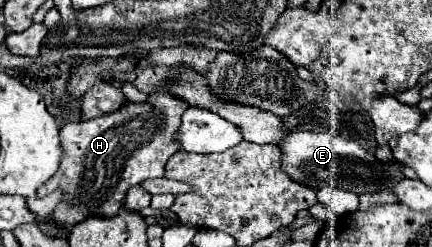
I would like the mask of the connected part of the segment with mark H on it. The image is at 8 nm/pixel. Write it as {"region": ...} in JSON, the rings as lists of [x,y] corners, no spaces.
{"region":[[[159,90],[159,94],[149,96],[147,104],[127,102],[119,112],[65,124],[61,130],[65,158],[61,160],[57,174],[39,188],[39,196],[47,196],[57,188],[63,190],[63,198],[53,212],[55,222],[71,228],[93,214],[113,216],[123,206],[131,186],[165,176],[165,164],[179,148],[175,134],[185,110],[185,102]]]}

